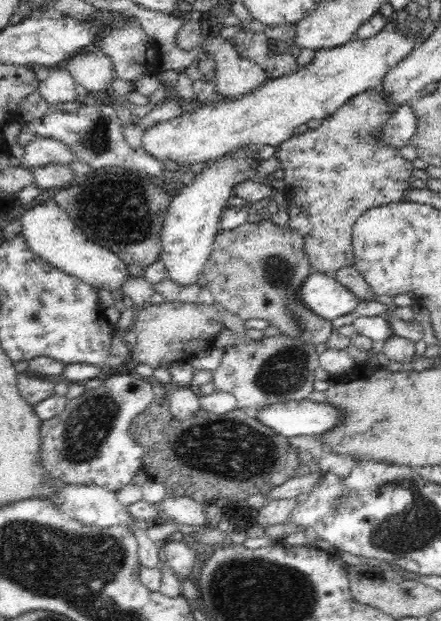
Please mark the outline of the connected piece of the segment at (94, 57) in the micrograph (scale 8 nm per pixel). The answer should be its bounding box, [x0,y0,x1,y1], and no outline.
[66,51,114,94]

